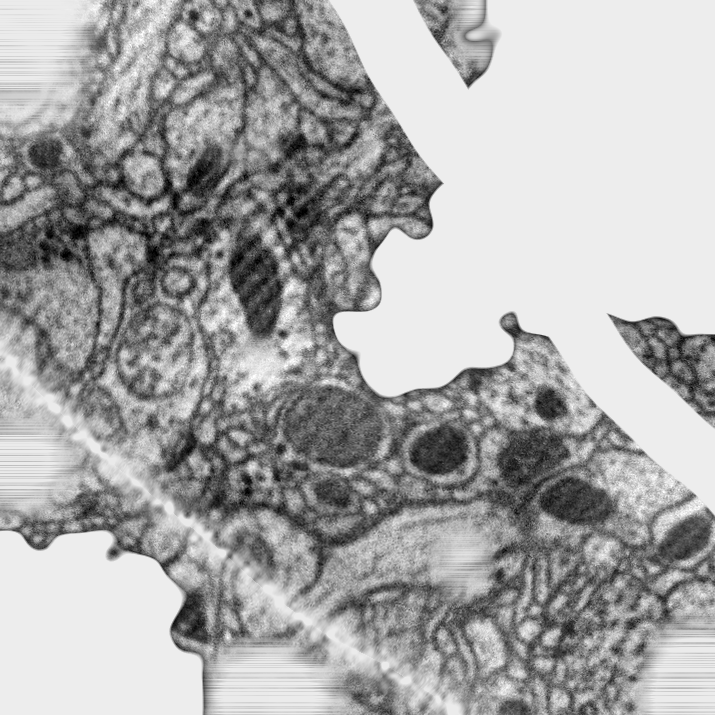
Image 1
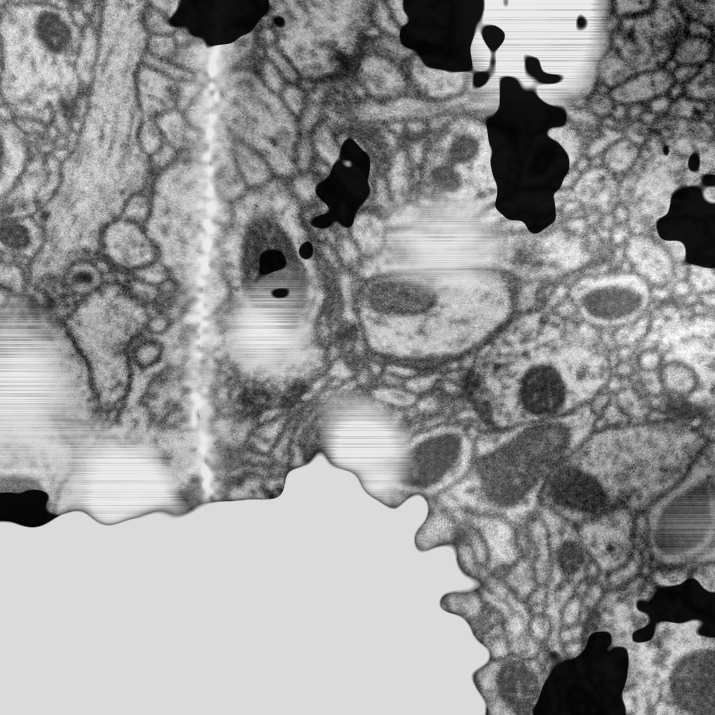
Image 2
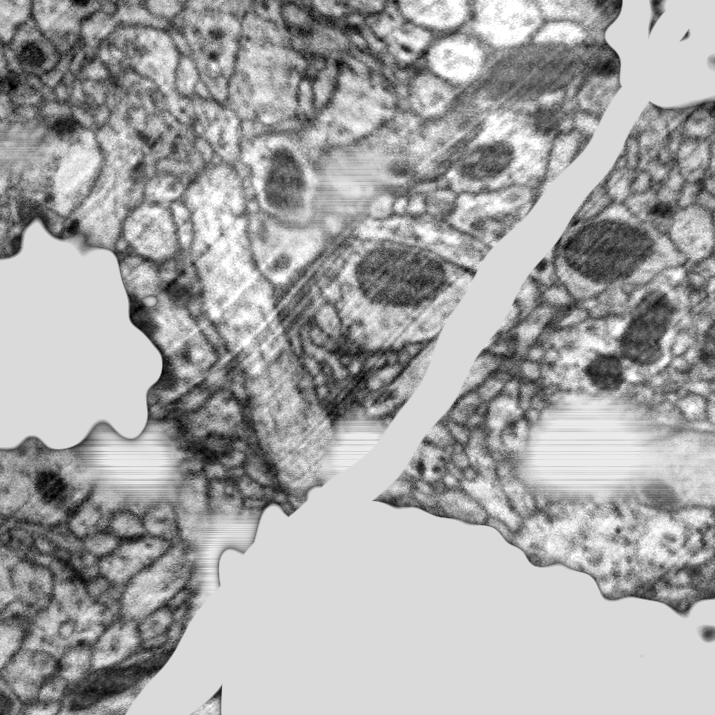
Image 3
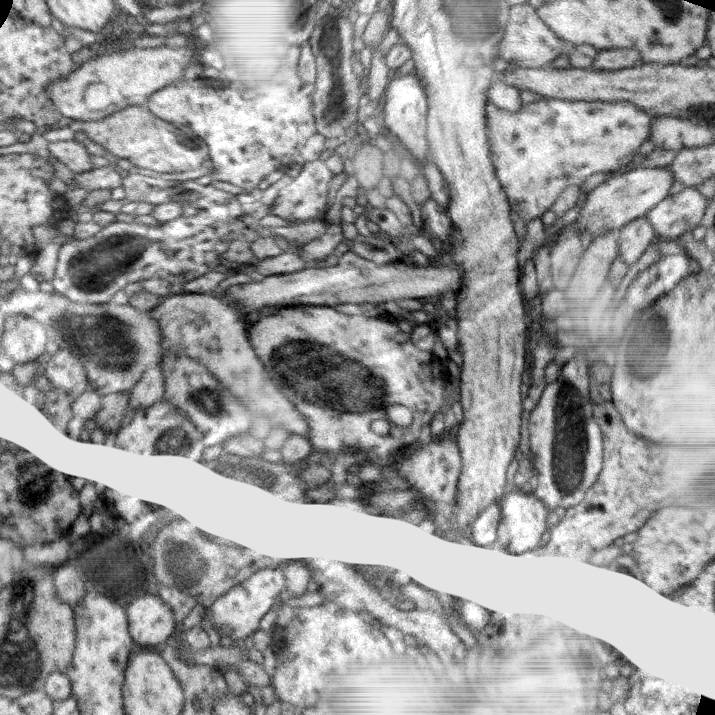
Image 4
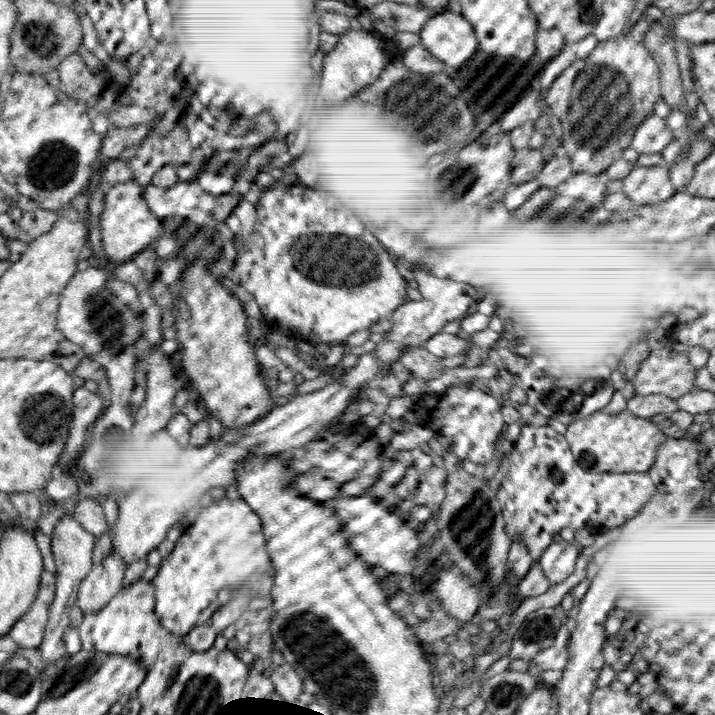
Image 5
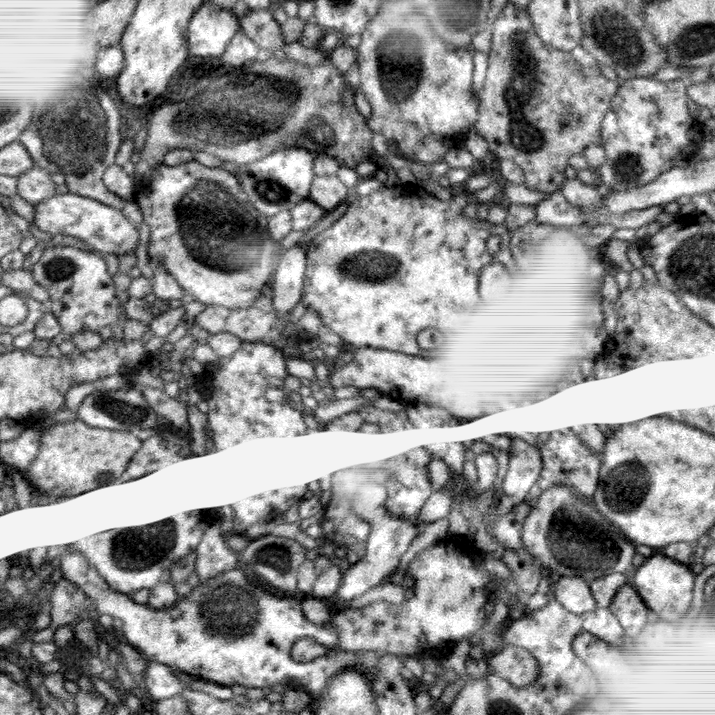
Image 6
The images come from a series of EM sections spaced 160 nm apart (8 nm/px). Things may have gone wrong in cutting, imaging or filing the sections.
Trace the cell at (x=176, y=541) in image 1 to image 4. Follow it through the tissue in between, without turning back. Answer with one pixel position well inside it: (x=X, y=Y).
(x=565, y=252)

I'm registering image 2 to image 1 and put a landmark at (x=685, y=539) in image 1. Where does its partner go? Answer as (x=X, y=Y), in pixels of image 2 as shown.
(x=691, y=519)

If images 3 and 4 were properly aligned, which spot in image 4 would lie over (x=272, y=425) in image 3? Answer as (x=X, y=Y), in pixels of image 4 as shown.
(x=503, y=321)

